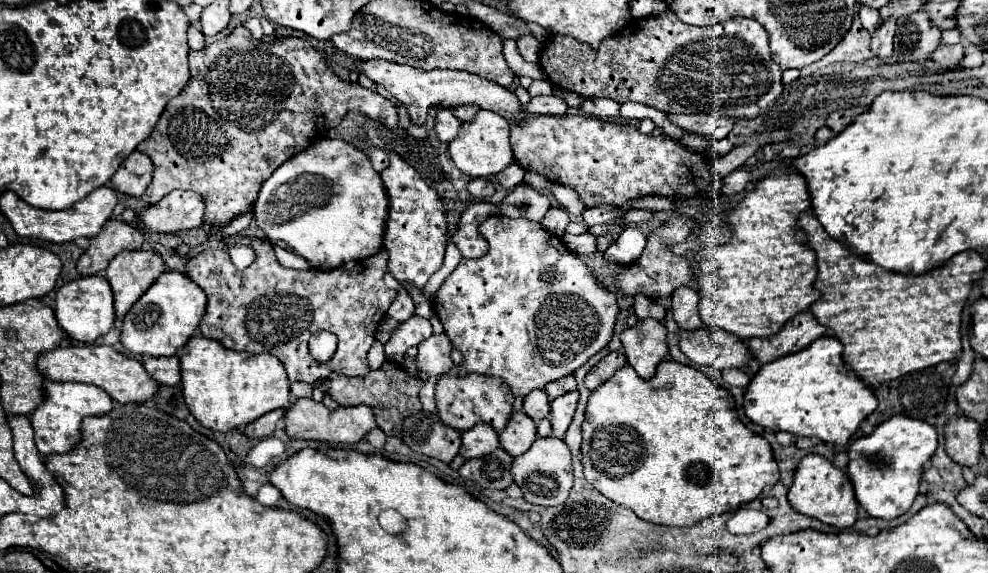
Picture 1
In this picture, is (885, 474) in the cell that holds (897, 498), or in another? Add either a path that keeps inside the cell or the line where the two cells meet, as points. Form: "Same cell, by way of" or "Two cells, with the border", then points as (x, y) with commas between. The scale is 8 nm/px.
Same cell, by way of (892, 486)

